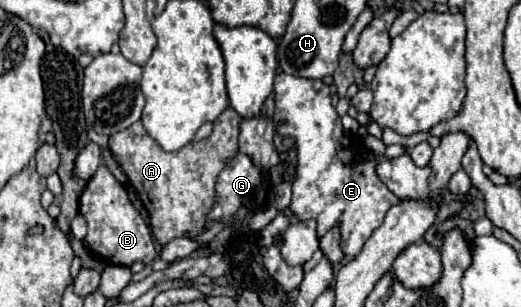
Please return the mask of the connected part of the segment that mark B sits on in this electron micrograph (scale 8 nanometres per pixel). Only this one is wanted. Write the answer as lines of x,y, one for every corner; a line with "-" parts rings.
105,163
99,165
95,177
87,183
85,191
79,199
79,213
85,217
89,233
85,237
85,247
101,257
109,265
123,265
129,267
137,261
141,263
153,263
157,257
151,231
139,211
131,205
125,187
113,177
113,173
107,169

